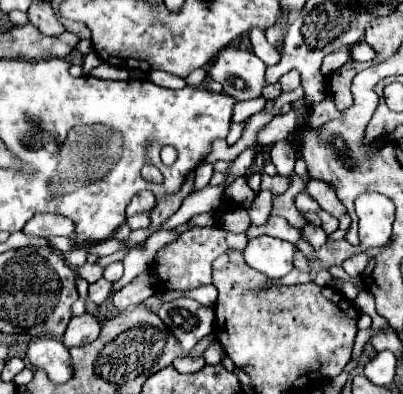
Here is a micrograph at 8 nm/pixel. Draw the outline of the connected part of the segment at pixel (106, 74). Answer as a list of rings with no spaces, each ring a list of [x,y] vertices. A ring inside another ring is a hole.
[[[104,62],[100,67],[96,67],[94,71],[91,71],[90,75],[104,80],[124,81],[129,79],[129,72],[127,69],[120,69]]]

